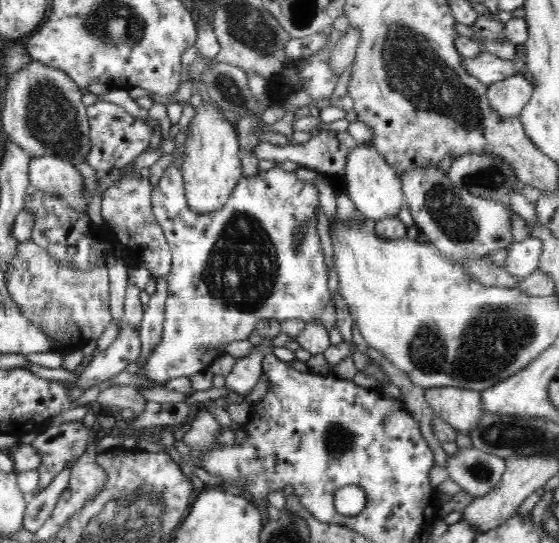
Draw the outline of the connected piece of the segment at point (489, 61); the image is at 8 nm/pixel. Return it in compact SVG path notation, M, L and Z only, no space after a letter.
M484 51L479 57L464 58L467 72L487 86L515 75L526 72L526 56L517 56L513 60L502 60Z

